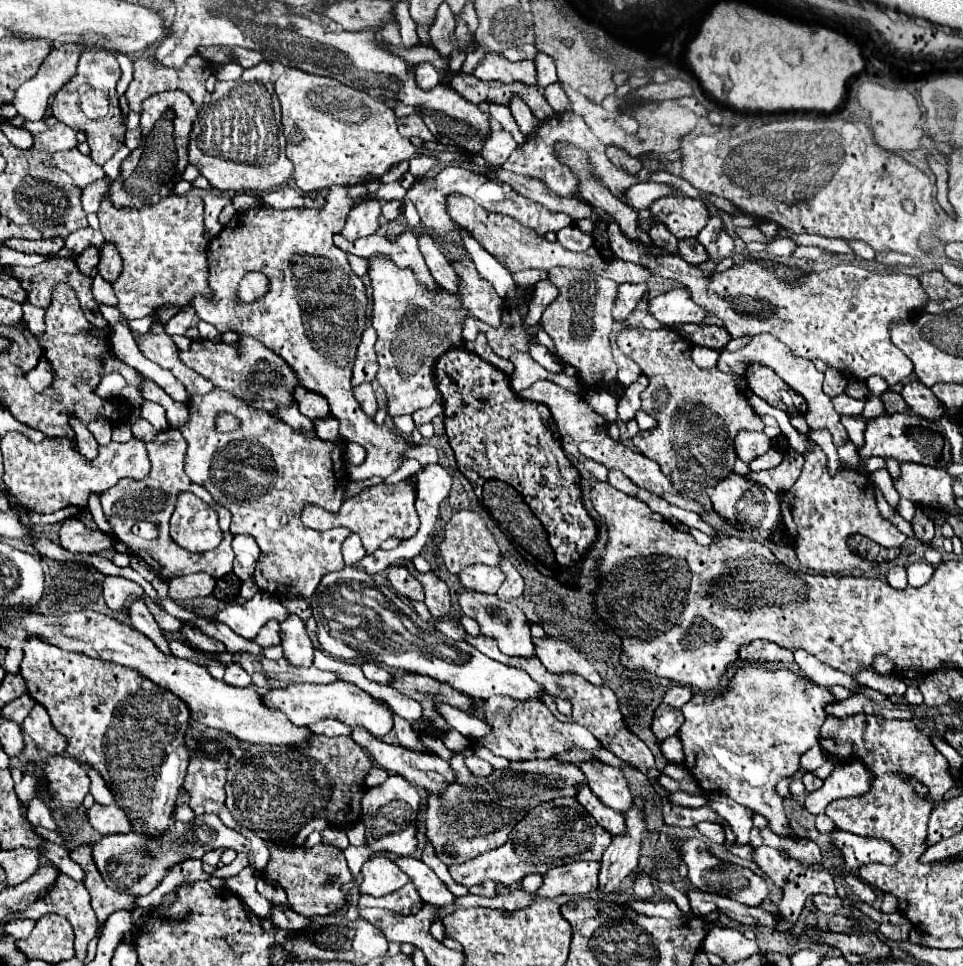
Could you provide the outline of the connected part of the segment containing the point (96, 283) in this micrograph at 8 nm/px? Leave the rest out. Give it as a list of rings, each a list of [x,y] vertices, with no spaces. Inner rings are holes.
[[[99,274],[93,278],[93,296],[95,296],[97,304],[107,304],[107,306],[117,308],[117,298],[115,298],[111,282],[107,282]]]

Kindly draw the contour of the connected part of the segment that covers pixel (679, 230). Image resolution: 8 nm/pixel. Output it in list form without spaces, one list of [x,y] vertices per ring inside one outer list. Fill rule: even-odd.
[[[665,196],[651,204],[651,214],[657,216],[675,238],[695,238],[709,218],[707,204],[701,198]]]

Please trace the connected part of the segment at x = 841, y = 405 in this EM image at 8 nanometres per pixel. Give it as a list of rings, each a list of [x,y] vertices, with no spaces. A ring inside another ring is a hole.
[[[841,394],[841,396],[835,396],[835,398],[833,398],[833,404],[835,404],[835,408],[837,408],[839,414],[857,416],[857,414],[863,412],[865,400],[855,400],[855,398],[849,398],[847,394]]]

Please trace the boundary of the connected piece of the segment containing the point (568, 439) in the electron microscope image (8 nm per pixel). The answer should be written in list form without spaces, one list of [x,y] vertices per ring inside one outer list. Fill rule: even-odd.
[[[539,380],[539,382],[531,384],[529,388],[525,388],[525,390],[521,392],[521,398],[531,400],[531,402],[541,402],[541,404],[545,404],[545,406],[549,408],[553,420],[555,420],[555,426],[557,426],[559,434],[561,434],[561,442],[563,442],[565,454],[567,454],[569,458],[575,458],[575,460],[583,462],[585,468],[587,468],[599,482],[605,482],[605,480],[607,480],[607,468],[605,468],[603,464],[591,460],[591,458],[585,458],[577,448],[577,444],[583,442],[583,440],[603,440],[603,438],[607,436],[607,420],[605,420],[603,416],[599,416],[599,414],[585,402],[585,398],[581,398],[581,396],[577,396],[577,394],[571,394],[571,392],[567,392],[565,388],[561,388],[561,386],[557,386],[557,384],[549,382],[549,380]]]

